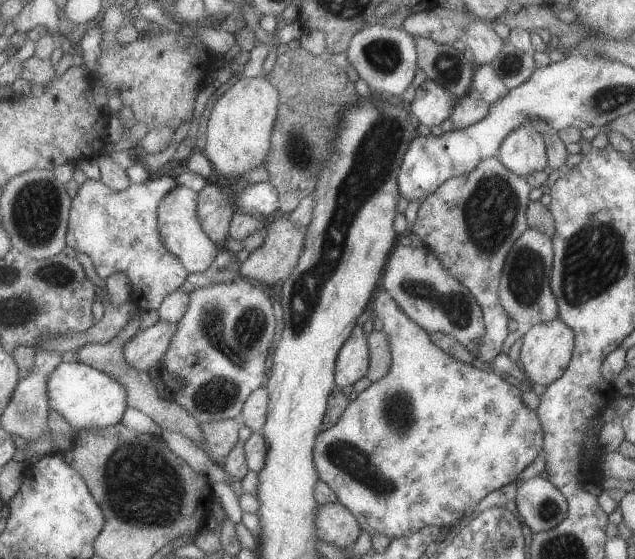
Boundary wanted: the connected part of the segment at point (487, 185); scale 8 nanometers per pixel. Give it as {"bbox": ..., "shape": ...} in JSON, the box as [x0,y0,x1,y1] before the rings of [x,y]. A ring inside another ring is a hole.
{"bbox":[408,157,532,363],"shape":[[[491,157],[482,160],[469,174],[448,178],[433,194],[427,196],[418,209],[414,225],[408,231],[415,232],[421,238],[423,244],[442,262],[446,271],[461,281],[481,305],[486,333],[475,357],[486,363],[493,362],[501,354],[504,338],[510,333],[507,329],[510,316],[499,298],[500,278],[511,247],[530,228],[526,210],[531,190],[532,186],[526,178],[517,176],[503,166],[498,157]]]}

